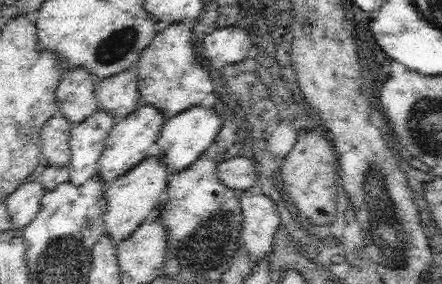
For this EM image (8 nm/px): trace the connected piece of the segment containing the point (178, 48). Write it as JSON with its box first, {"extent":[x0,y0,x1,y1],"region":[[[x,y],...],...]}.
{"extent":[135,21,214,118],"region":[[[182,21],[170,23],[142,50],[135,66],[139,77],[141,102],[158,108],[166,118],[176,115],[178,111],[200,105],[208,93],[214,92],[212,78],[204,59],[200,57],[200,53],[194,53],[192,38],[191,24],[184,24]]]}

